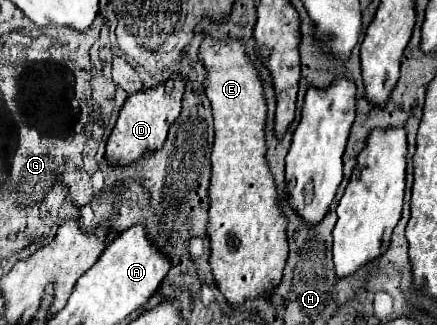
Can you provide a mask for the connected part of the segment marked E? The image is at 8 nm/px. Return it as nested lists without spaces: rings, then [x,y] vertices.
[[[202,40],[200,60],[208,70],[204,82],[214,110],[214,150],[208,188],[208,226],[210,270],[218,290],[230,306],[244,306],[248,300],[270,300],[282,280],[288,258],[286,218],[278,208],[278,194],[270,176],[264,152],[266,102],[260,74],[252,66],[240,40]]]

